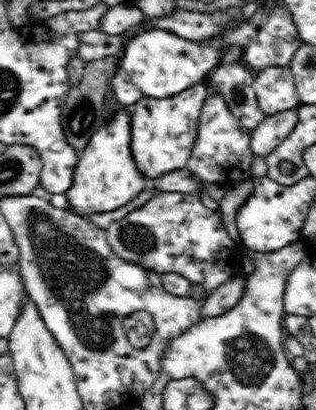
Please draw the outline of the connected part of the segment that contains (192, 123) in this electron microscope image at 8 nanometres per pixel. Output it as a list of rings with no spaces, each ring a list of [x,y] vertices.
[[[201,81],[171,99],[153,99],[144,95],[130,109],[132,157],[139,165],[136,169],[144,177],[158,179],[161,175],[186,167],[198,134],[199,118],[207,95],[207,87]]]

